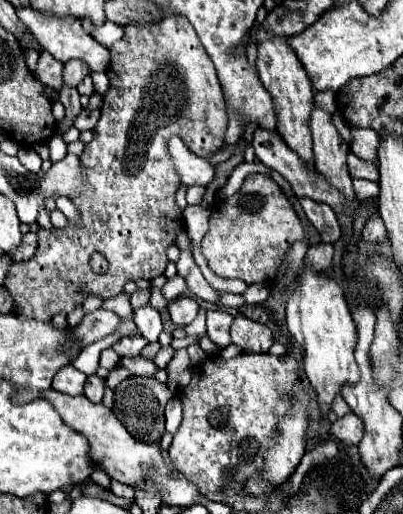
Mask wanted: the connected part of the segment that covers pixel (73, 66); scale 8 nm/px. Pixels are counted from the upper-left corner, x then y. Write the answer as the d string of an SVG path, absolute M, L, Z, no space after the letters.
M70 60L64 64L64 72L62 72L62 78L64 78L64 86L68 88L76 88L80 84L80 80L84 76L88 76L88 68L84 68L84 64L80 64L80 60Z

